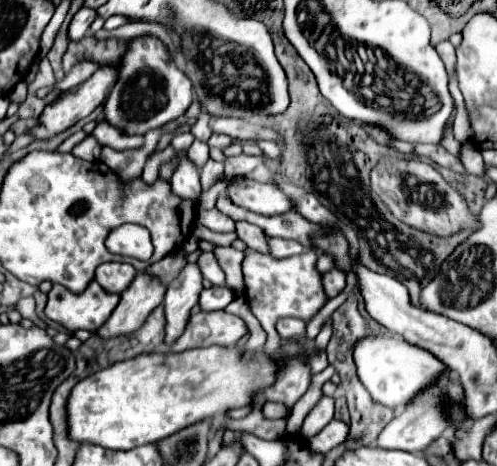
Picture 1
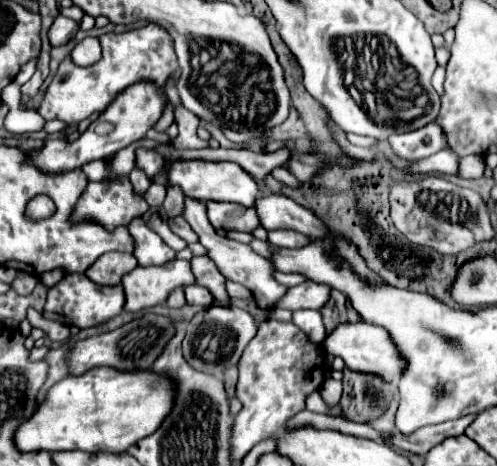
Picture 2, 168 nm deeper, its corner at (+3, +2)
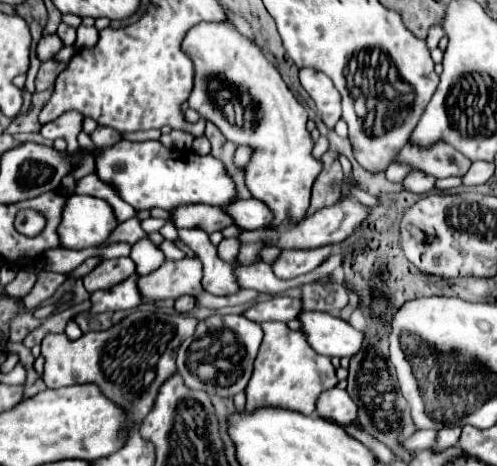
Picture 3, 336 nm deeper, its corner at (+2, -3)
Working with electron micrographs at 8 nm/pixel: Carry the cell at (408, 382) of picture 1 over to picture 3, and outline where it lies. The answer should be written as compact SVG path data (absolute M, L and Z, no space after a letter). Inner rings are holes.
M301 312L299 320L315 352L329 358L353 358L353 354L361 352L365 334L355 330L349 322L325 312Z

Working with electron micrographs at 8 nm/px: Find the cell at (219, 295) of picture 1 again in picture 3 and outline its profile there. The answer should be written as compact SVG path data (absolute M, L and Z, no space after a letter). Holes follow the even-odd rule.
M181 296L175 300L175 310L177 312L191 312L197 306L197 298L195 296Z

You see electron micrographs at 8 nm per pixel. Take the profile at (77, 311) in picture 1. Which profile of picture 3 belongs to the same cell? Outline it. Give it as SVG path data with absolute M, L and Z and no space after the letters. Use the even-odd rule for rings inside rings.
M137 274L129 280L109 288L109 290L97 290L91 294L91 310L93 314L101 312L117 312L117 310L131 310L141 304L141 296L137 294Z

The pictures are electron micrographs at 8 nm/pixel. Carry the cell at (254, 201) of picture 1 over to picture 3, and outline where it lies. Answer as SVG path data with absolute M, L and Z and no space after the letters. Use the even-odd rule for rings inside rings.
M119 140L115 146L103 148L95 156L95 172L107 184L113 184L121 198L135 210L165 208L175 210L185 204L229 206L237 198L233 176L225 164L213 156L201 156L193 150L165 148L161 142Z

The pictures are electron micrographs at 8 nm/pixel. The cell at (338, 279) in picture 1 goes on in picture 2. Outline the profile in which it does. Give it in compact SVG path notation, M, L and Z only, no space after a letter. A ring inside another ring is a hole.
M304 281L296 287L290 287L286 295L276 303L278 309L298 311L298 309L320 309L328 301L328 285L316 285L314 281Z

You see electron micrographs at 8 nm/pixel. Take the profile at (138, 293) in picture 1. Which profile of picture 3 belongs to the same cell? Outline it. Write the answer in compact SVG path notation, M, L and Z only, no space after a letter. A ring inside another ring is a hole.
M183 258L179 262L165 262L161 268L147 276L137 278L137 288L143 298L147 300L167 300L173 298L177 300L183 294L203 294L201 286L203 278L203 266L199 258Z

